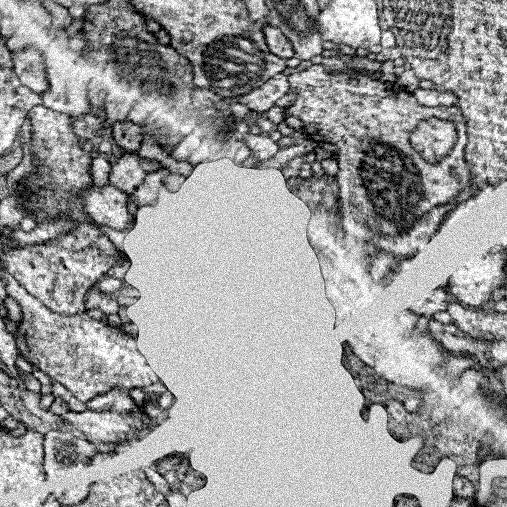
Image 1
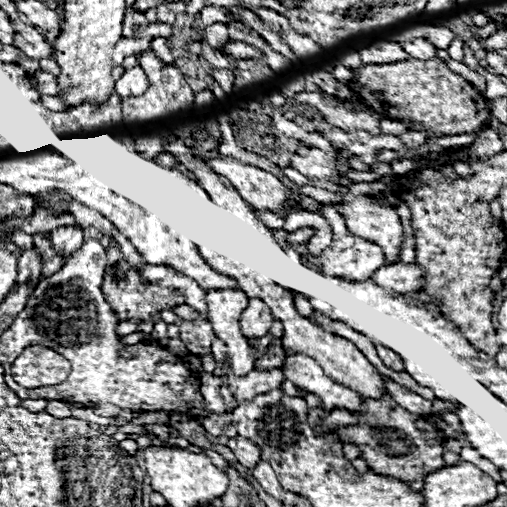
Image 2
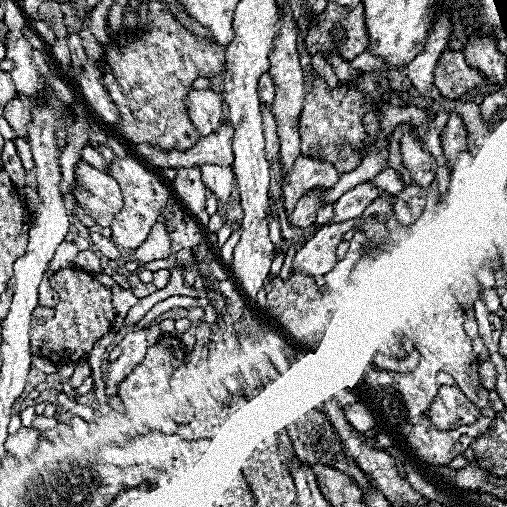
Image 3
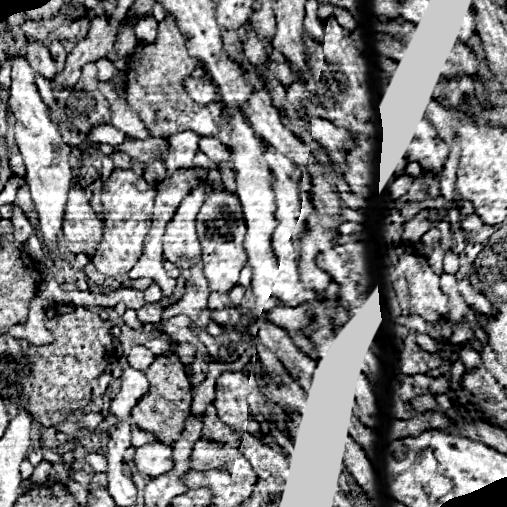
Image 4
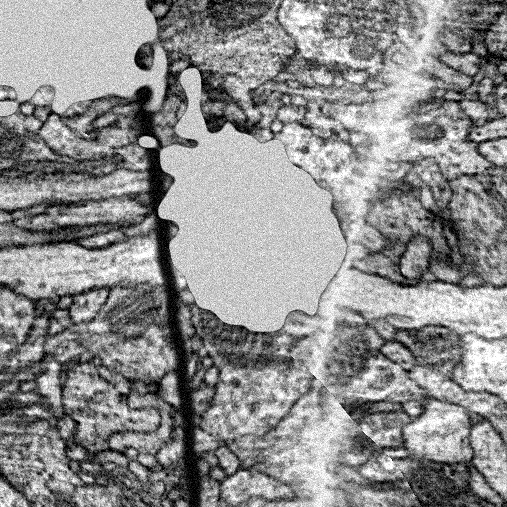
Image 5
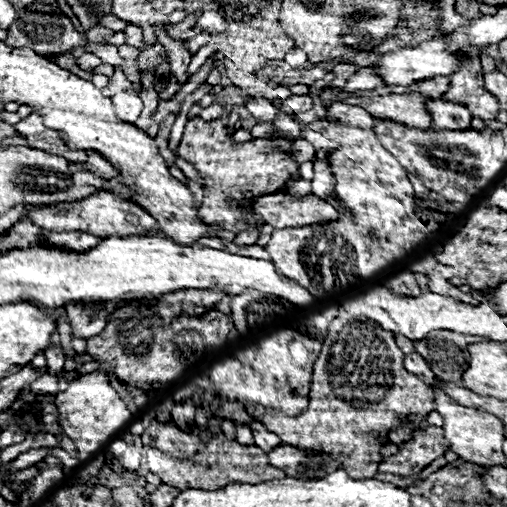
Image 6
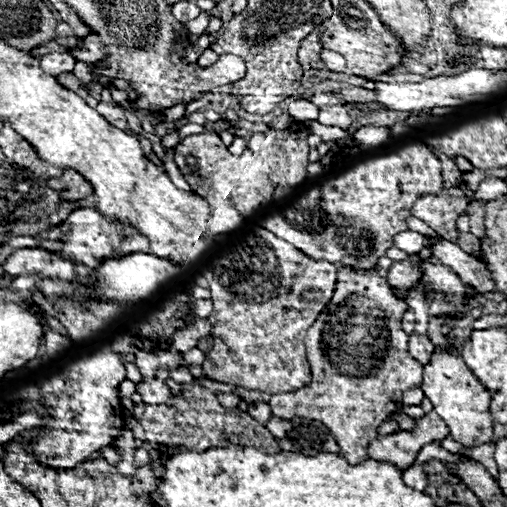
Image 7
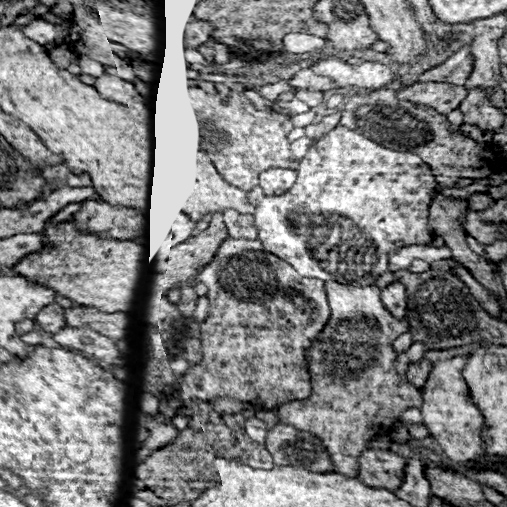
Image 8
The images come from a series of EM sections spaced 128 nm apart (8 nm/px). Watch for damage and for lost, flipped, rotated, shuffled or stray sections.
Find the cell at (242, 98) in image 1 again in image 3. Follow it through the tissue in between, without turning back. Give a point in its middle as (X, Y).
(303, 176)

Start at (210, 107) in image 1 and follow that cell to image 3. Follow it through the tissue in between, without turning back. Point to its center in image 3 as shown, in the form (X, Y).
(335, 27)

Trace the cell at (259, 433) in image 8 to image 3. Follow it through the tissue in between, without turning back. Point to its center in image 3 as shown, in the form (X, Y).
(351, 204)

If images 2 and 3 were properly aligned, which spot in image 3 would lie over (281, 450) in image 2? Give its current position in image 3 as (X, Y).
(388, 132)

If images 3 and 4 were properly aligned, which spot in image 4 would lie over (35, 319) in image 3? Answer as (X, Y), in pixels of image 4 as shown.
(31, 364)

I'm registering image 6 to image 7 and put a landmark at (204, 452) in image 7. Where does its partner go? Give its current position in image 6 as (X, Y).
(212, 491)

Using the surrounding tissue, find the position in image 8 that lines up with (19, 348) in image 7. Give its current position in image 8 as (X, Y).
(6, 314)

